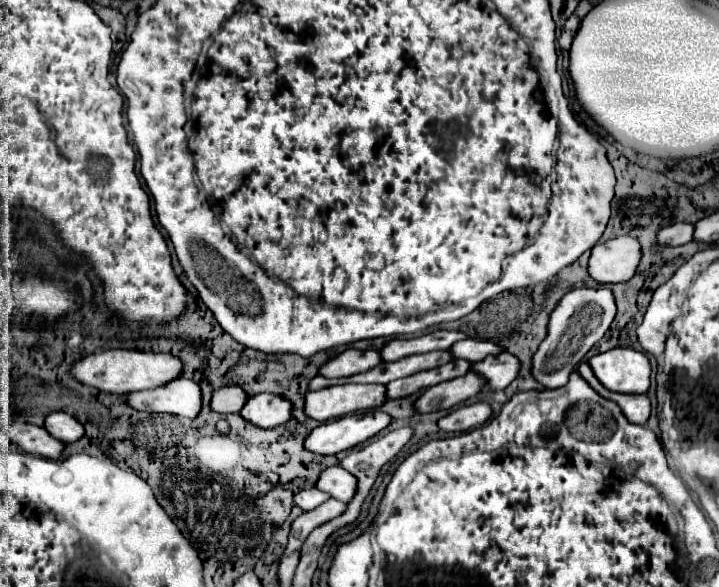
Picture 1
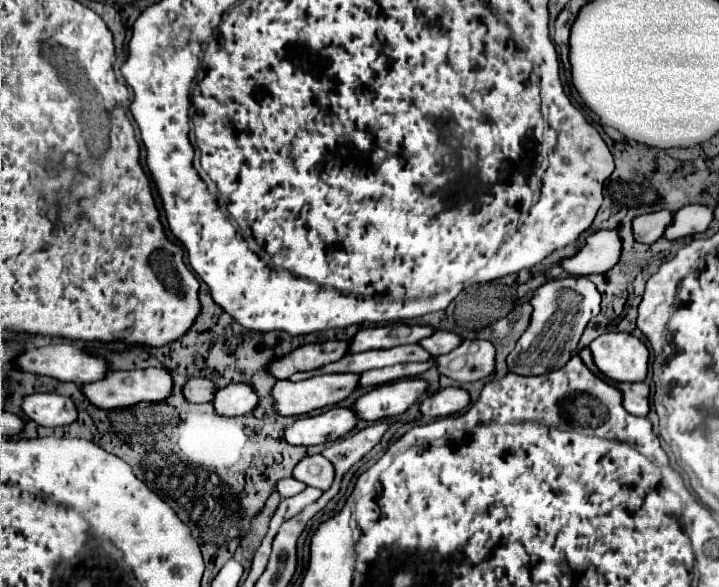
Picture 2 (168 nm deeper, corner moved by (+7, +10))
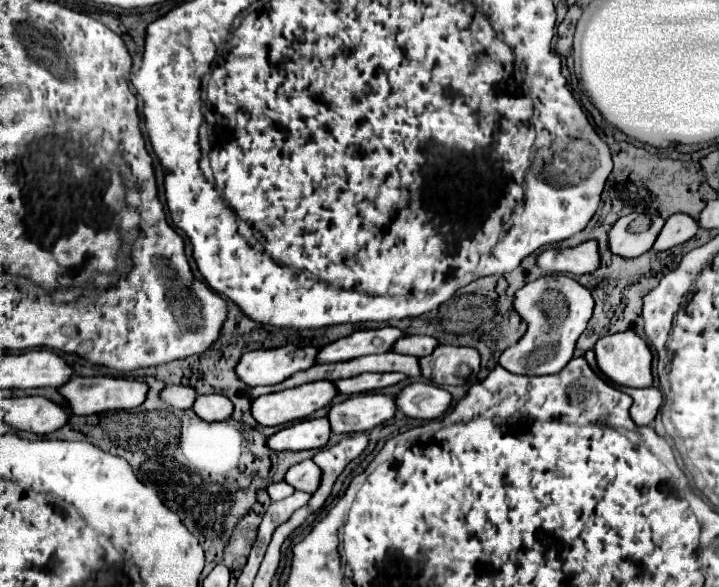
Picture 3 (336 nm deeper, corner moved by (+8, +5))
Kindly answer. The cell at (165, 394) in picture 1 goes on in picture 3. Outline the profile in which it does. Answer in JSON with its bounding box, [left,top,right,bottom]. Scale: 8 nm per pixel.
[58,377,148,415]

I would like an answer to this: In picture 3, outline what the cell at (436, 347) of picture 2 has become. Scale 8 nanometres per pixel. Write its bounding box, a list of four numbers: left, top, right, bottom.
[392,335,438,357]

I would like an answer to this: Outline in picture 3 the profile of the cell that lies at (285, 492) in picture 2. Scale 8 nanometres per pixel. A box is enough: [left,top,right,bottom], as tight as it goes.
[266,481,294,501]

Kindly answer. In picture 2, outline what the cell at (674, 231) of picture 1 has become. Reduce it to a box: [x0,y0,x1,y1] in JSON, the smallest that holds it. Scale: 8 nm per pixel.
[633,210,673,244]

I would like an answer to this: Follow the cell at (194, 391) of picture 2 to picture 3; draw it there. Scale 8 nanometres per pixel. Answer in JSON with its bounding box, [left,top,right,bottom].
[160,385,196,409]

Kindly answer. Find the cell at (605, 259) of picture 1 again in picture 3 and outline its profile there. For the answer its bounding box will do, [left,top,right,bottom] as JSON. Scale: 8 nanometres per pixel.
[536,241,600,275]

